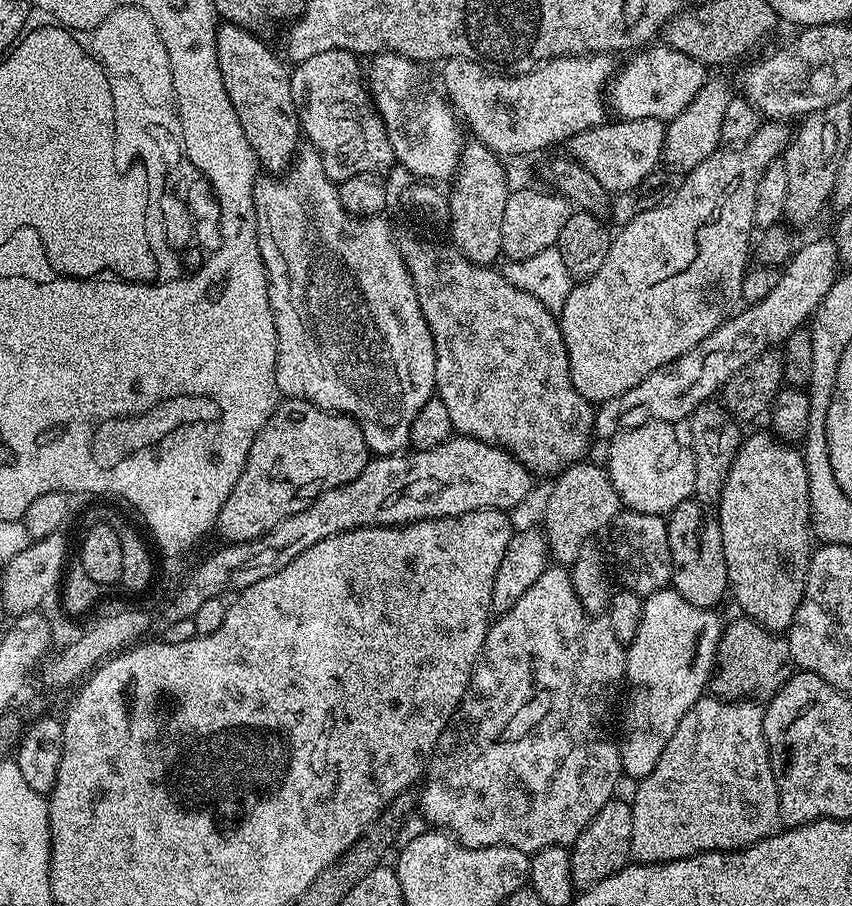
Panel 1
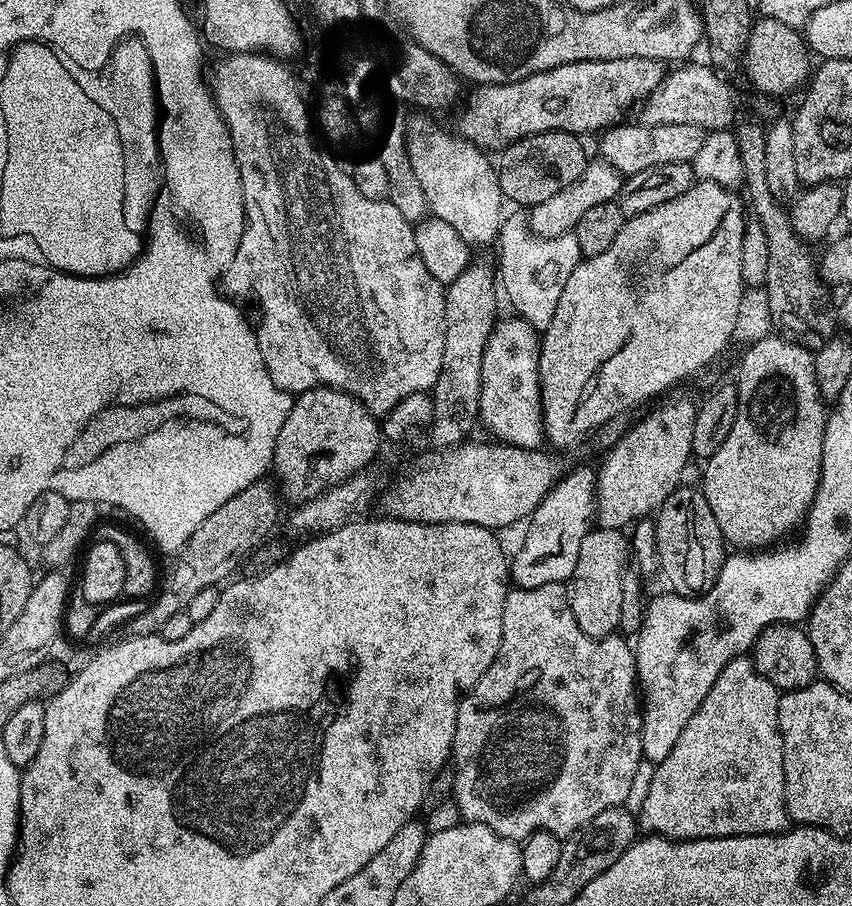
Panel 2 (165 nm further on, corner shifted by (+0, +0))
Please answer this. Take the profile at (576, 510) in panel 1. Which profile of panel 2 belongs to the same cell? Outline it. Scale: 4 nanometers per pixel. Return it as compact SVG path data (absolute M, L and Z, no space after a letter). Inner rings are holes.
M676 396L665 404L660 404L645 420L640 420L632 429L621 435L620 441L607 449L605 458L598 464L596 473L596 514L595 519L601 528L627 529L636 521L651 517L670 498L674 489L681 487L679 474L682 466L693 459L692 439L694 438L694 418L697 401L688 396Z

